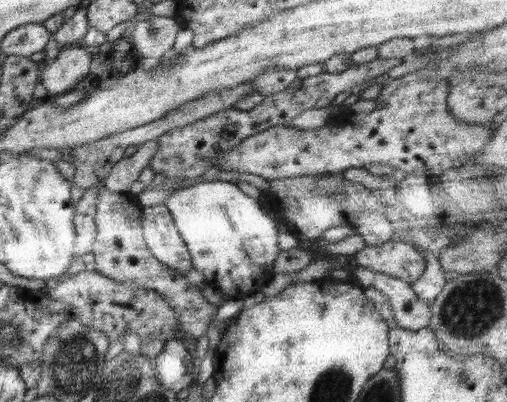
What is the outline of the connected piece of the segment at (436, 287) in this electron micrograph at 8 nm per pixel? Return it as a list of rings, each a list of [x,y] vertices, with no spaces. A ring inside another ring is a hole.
[[[426,254],[425,258],[427,261],[426,268],[419,279],[411,284],[411,287],[420,302],[426,302],[430,305],[447,282],[439,258],[435,254]]]

